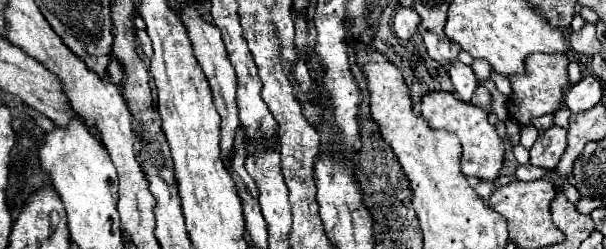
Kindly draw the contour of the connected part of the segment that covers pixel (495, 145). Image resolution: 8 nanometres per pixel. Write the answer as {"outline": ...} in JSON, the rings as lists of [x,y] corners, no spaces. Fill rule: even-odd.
{"outline":[[[436,91],[436,93],[426,93],[422,97],[422,115],[428,119],[430,127],[448,129],[454,135],[458,135],[464,149],[464,155],[462,155],[464,175],[490,179],[490,181],[498,179],[498,173],[504,165],[504,141],[498,137],[496,127],[488,121],[488,111],[482,111],[480,107],[470,103],[462,103],[462,99],[458,99],[452,93]]]}

